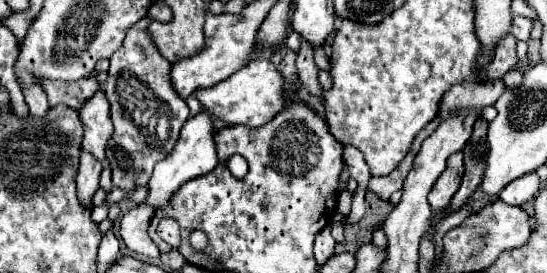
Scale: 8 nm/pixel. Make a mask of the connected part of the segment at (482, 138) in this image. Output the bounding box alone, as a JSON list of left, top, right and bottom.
[451,118,489,210]

